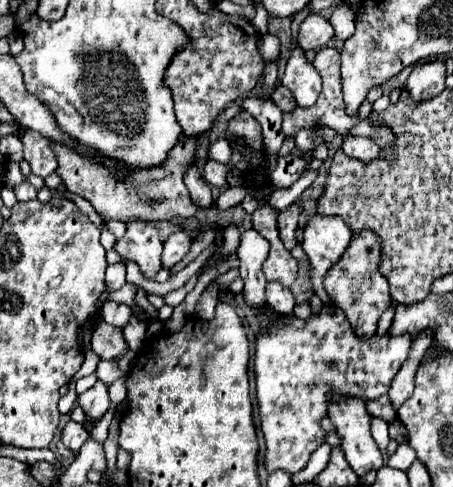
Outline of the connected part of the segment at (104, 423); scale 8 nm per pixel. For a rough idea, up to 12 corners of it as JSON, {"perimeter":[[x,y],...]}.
{"perimeter":[[110,404],[108,412],[92,430],[98,442],[104,442],[108,428],[116,414],[116,404]]}

